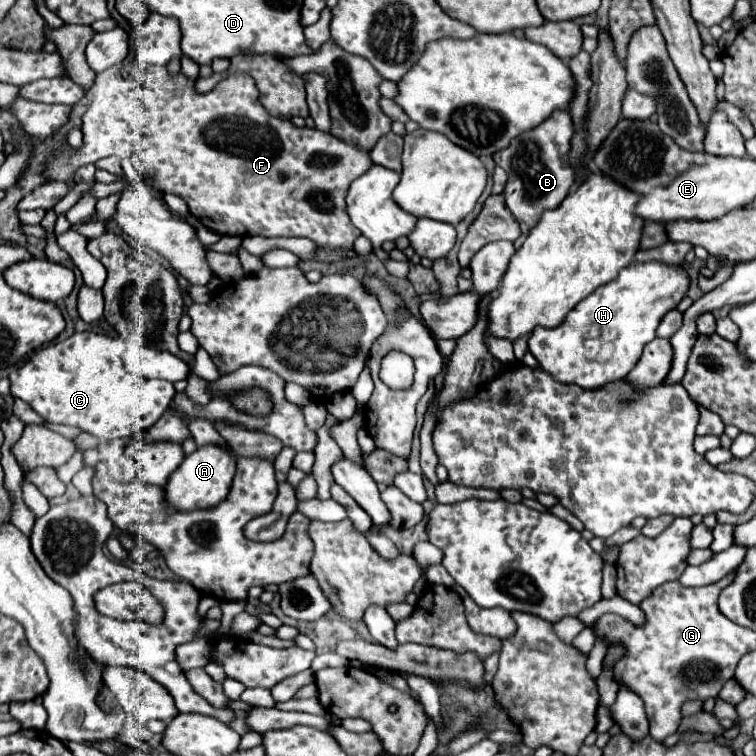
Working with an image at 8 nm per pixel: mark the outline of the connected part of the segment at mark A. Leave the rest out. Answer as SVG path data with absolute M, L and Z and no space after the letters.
M206 444L196 448L192 454L184 458L178 470L172 472L166 484L166 504L170 510L196 510L196 508L212 508L222 502L228 492L236 472L236 456L230 448L220 444Z

